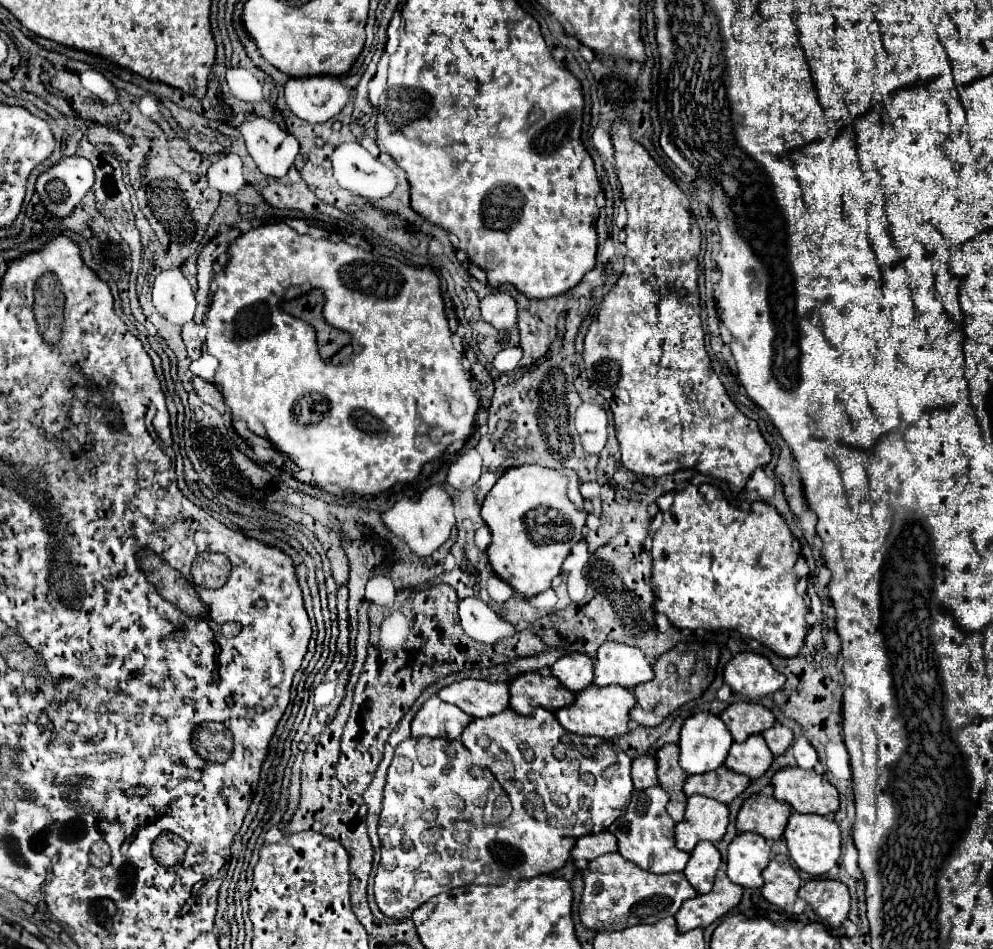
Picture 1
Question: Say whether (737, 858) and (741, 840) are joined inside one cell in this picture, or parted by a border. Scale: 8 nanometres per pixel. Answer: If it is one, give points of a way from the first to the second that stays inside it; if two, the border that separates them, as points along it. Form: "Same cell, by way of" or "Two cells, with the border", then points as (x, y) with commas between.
Same cell, by way of (735, 856)

